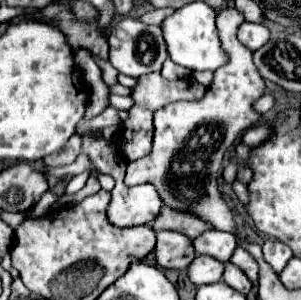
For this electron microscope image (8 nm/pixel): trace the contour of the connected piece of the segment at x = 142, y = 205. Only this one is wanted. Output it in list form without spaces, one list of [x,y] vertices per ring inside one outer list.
[[[114,178],[116,186],[112,190],[112,200],[106,208],[108,222],[118,228],[132,228],[154,222],[162,208],[162,200],[158,198],[154,186],[140,184],[128,188],[124,178]]]

